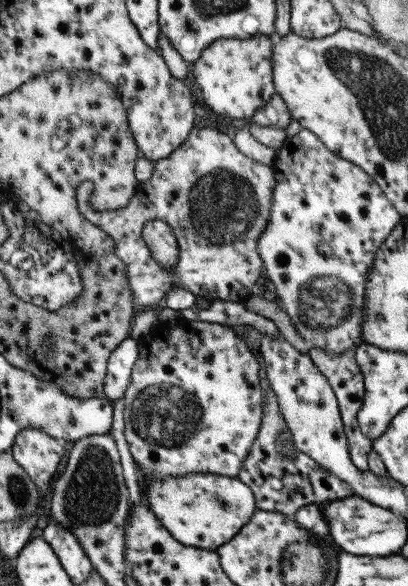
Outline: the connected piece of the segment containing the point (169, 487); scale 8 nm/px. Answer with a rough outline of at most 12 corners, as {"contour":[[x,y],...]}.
{"contour":[[141,476],[142,502],[185,546],[215,550],[256,511],[237,477]]}

